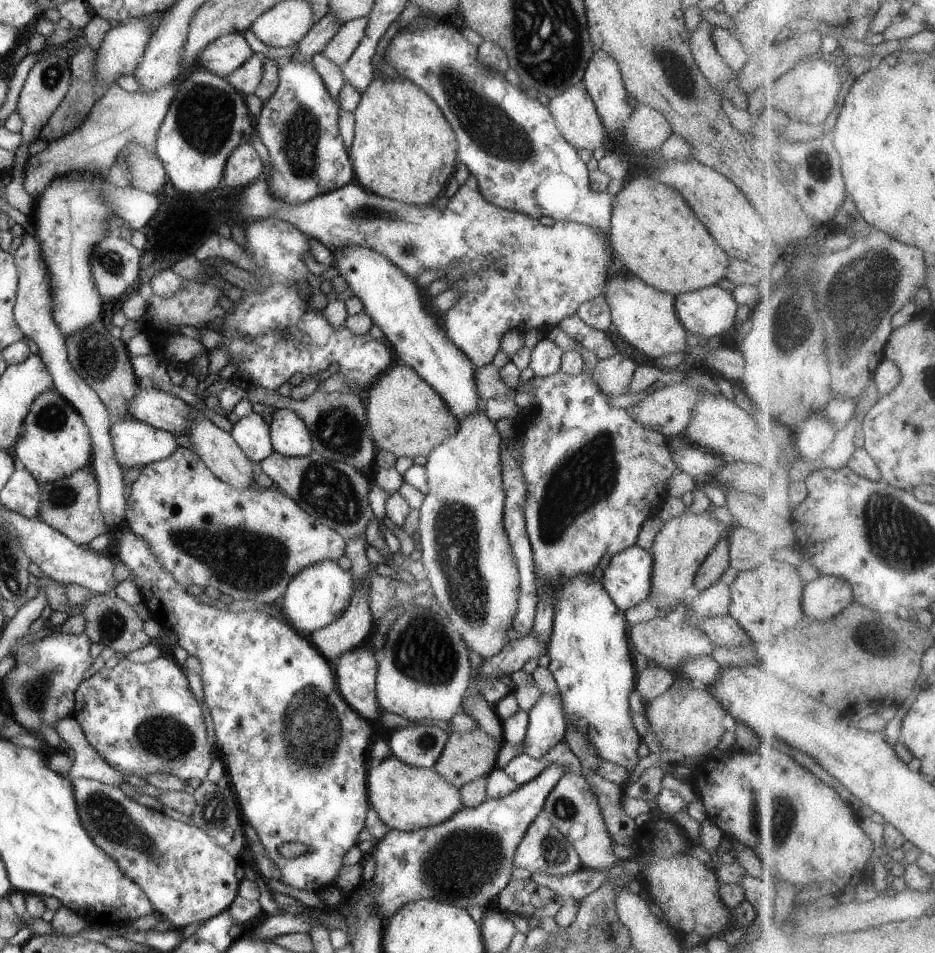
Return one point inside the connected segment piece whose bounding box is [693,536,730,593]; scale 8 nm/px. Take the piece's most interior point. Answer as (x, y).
(717, 561)

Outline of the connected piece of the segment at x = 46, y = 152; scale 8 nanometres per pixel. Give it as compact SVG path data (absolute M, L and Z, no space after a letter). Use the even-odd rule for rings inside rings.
M176 81L155 91L138 90L129 93L118 83L110 83L106 94L93 104L80 128L61 139L48 142L42 152L29 157L22 180L24 190L37 197L57 176L86 169L106 173L112 168L119 151L128 143L137 143L155 154L157 136L178 84L179 81Z

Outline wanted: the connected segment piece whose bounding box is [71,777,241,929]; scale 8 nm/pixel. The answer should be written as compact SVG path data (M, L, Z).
M84 777L72 780L71 785L77 813L94 844L140 886L155 910L170 919L174 928L206 922L228 909L237 897L239 880L234 872L240 860L220 848L203 830L139 804L119 786Z

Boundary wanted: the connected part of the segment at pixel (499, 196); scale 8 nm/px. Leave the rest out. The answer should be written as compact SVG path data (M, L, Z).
M439 19L431 21L425 27L403 29L403 31L399 30L397 33L387 35L381 46L383 52L382 58L396 69L397 74L400 77L410 79L416 84L416 86L419 86L424 92L427 92L428 96L431 96L432 100L434 100L434 102L440 107L446 120L452 125L452 130L454 130L454 134L457 138L457 162L462 162L462 164L468 168L470 175L474 176L484 200L487 200L490 204L493 204L498 208L522 213L537 221L539 221L542 216L548 216L548 218L554 218L556 221L574 221L577 223L592 225L594 228L600 229L609 238L612 201L615 196L607 191L597 193L593 190L586 164L580 159L577 149L568 143L562 136L548 106L544 106L544 104L540 103L538 99L532 99L528 96L526 90L519 85L512 85L508 82L504 74L489 71L479 61L479 58L477 57L477 48L476 45L465 39L462 32L454 27L452 22Z

